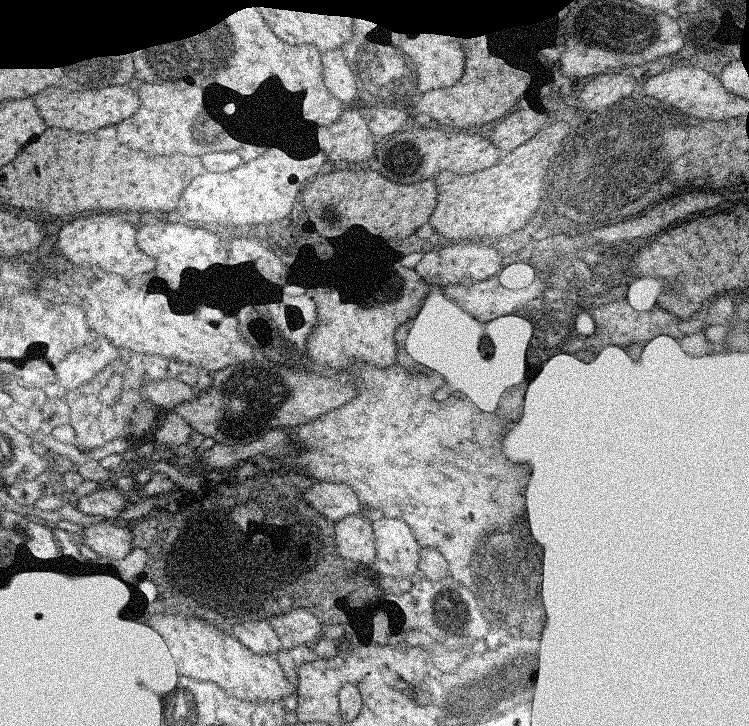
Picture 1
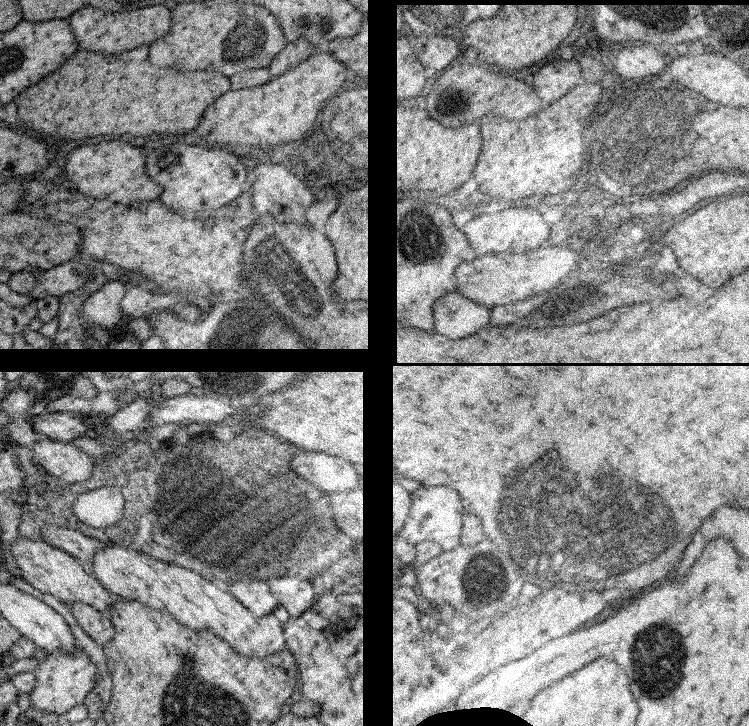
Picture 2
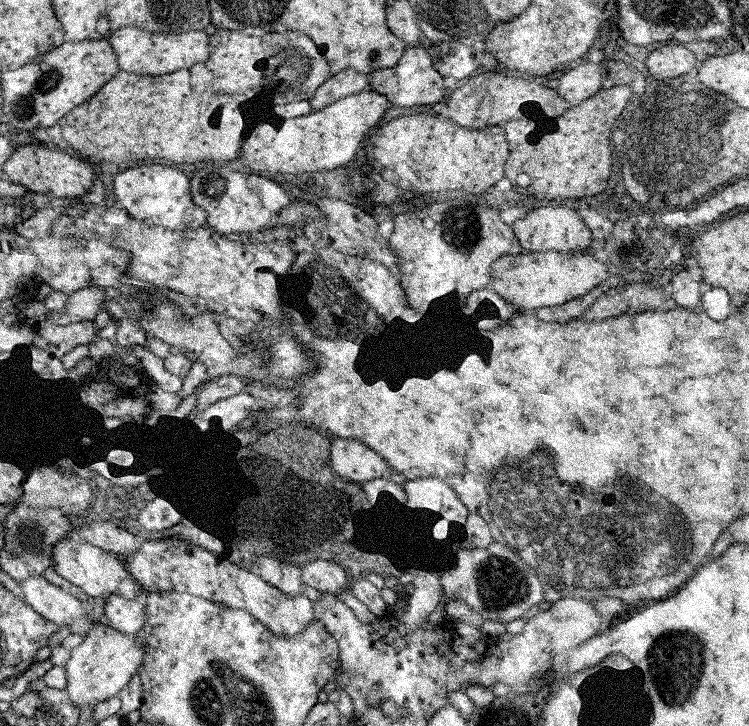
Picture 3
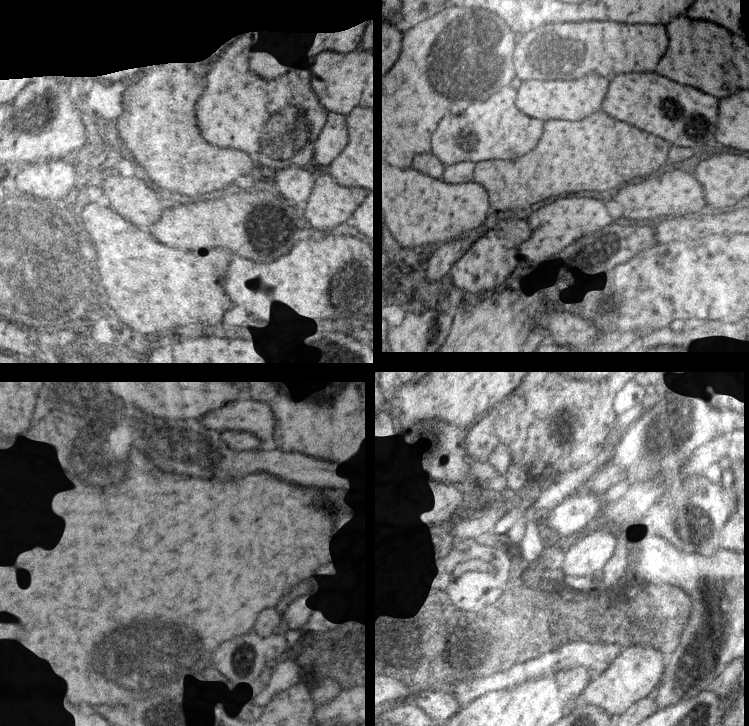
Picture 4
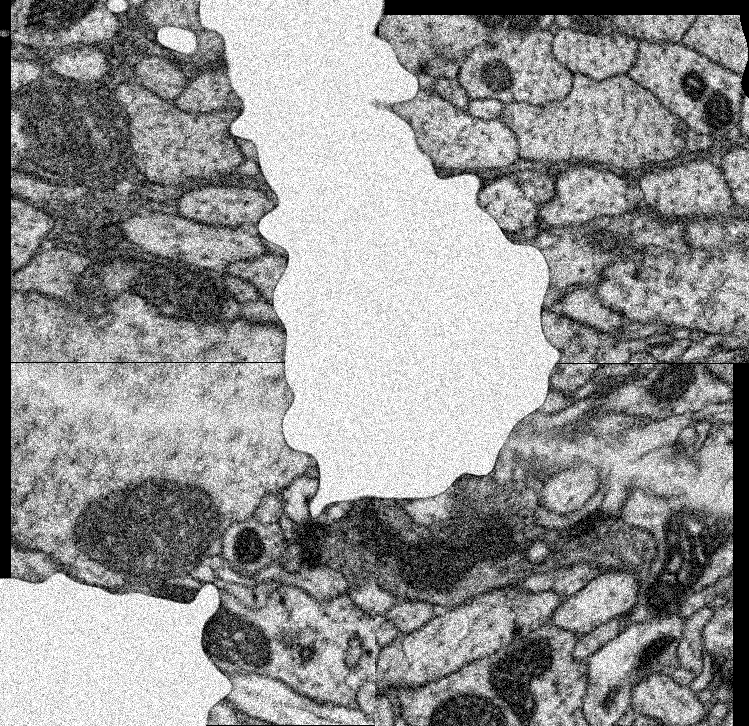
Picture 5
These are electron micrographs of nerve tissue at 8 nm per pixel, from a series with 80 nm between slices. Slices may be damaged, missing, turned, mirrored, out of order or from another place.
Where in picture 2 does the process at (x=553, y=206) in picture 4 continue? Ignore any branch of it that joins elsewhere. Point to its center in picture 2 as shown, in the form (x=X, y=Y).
(x=111, y=170)

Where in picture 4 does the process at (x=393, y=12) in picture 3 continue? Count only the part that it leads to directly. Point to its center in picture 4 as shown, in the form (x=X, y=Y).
(x=336, y=137)

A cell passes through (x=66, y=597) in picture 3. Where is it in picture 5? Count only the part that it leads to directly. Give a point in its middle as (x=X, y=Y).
(x=644, y=648)

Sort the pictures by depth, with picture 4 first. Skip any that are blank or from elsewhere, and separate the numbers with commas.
4, 5, 1, 2, 3

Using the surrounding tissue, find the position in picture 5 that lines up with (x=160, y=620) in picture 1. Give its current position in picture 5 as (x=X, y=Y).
(x=525, y=582)

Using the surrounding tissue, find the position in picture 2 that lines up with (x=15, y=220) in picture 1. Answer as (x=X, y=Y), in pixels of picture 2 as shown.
(x=33, y=143)

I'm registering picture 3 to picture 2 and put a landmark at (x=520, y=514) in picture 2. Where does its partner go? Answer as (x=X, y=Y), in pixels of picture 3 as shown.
(x=522, y=513)

